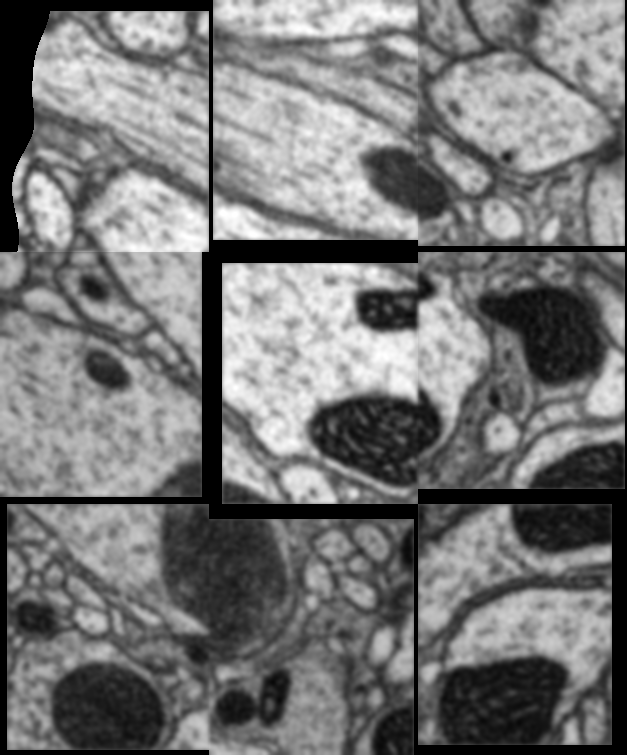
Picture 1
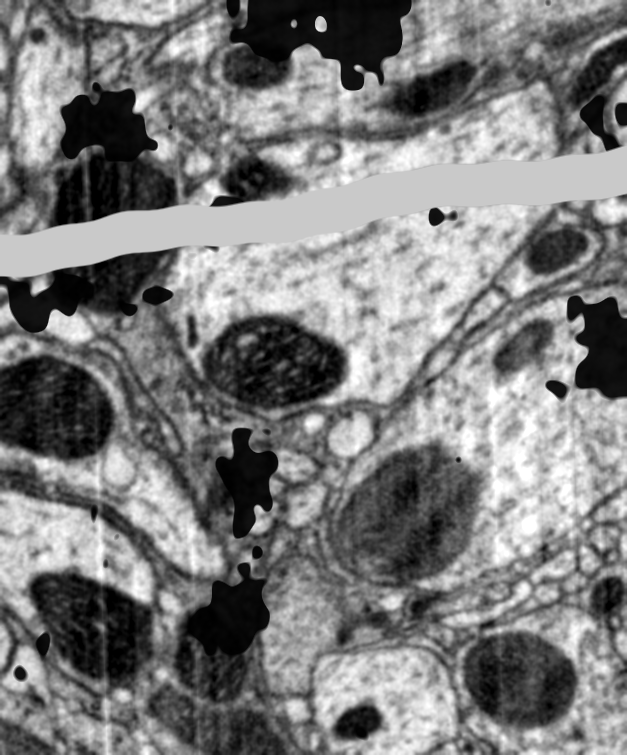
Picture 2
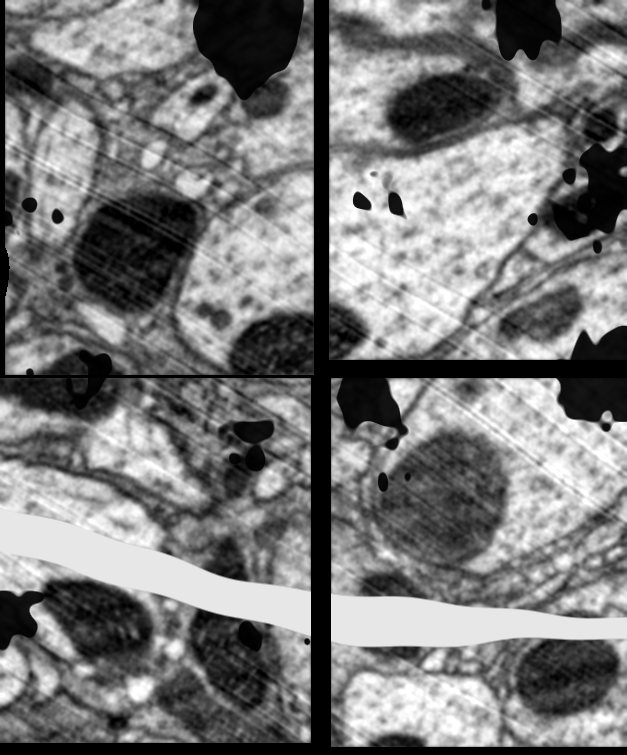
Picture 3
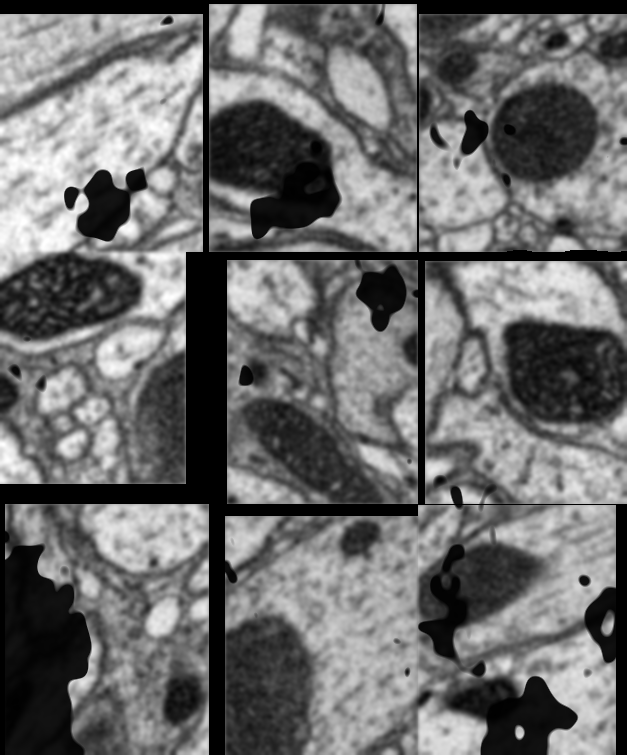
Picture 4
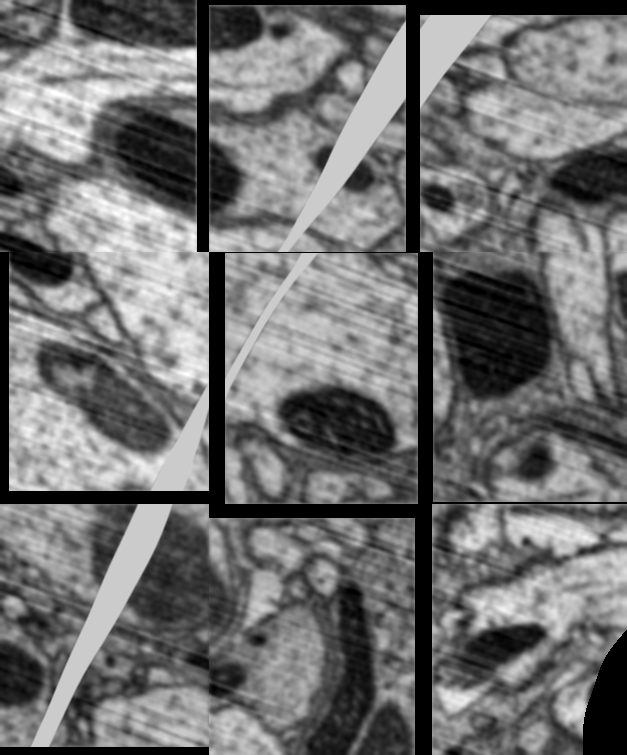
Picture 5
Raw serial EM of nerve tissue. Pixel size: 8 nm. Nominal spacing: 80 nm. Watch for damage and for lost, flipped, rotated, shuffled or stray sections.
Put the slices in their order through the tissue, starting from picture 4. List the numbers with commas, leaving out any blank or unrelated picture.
4, 1, 2, 3, 5

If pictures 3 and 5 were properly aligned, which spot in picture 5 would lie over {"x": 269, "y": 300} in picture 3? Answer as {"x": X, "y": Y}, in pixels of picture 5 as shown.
{"x": 348, "y": 368}

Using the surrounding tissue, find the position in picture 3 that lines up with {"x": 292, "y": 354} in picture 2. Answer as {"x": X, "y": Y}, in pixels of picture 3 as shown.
{"x": 337, "y": 319}

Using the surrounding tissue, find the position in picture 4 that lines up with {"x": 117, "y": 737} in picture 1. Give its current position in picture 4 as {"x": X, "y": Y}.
{"x": 529, "y": 156}

